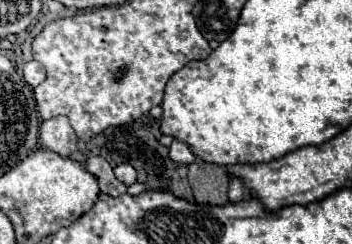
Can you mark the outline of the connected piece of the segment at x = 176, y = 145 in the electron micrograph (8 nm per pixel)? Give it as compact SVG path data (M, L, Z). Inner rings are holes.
M173 141L171 147L169 147L169 157L171 161L175 163L181 163L181 165L189 165L195 161L195 155L189 151L189 147L181 141Z

